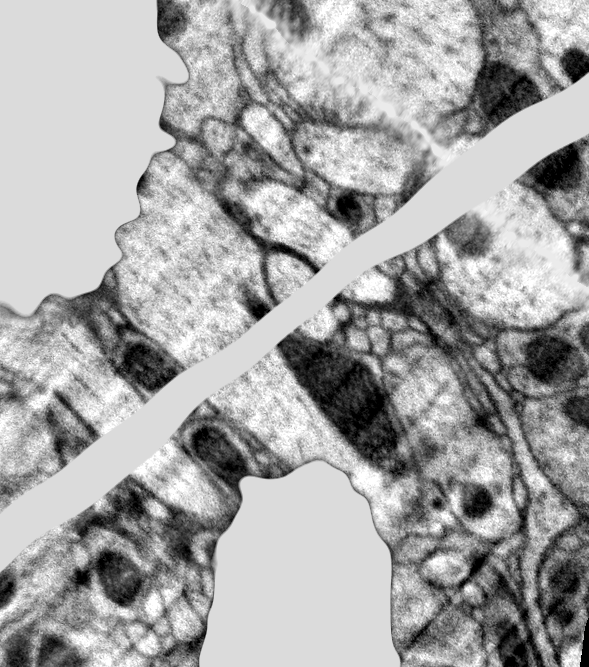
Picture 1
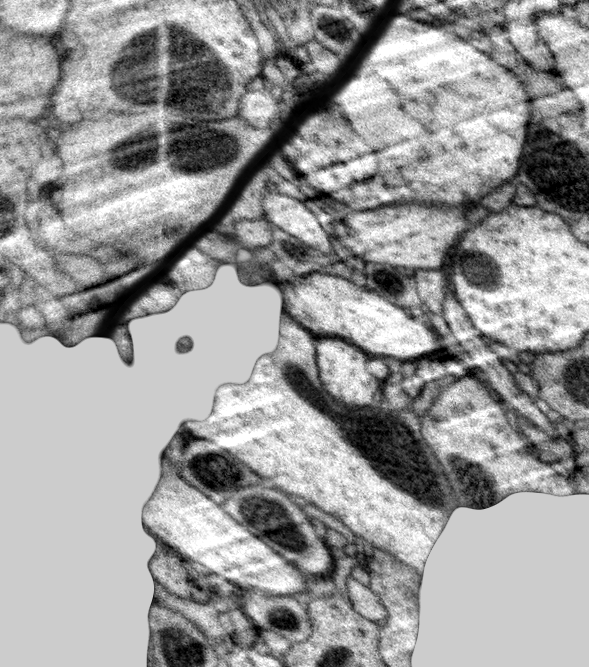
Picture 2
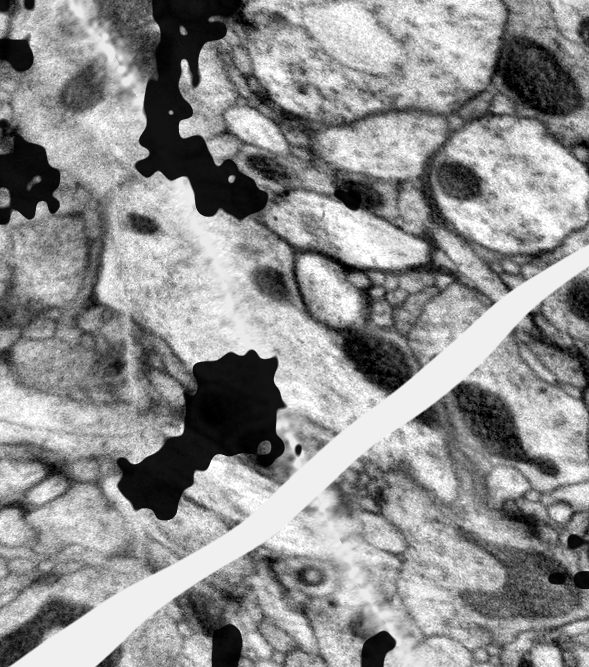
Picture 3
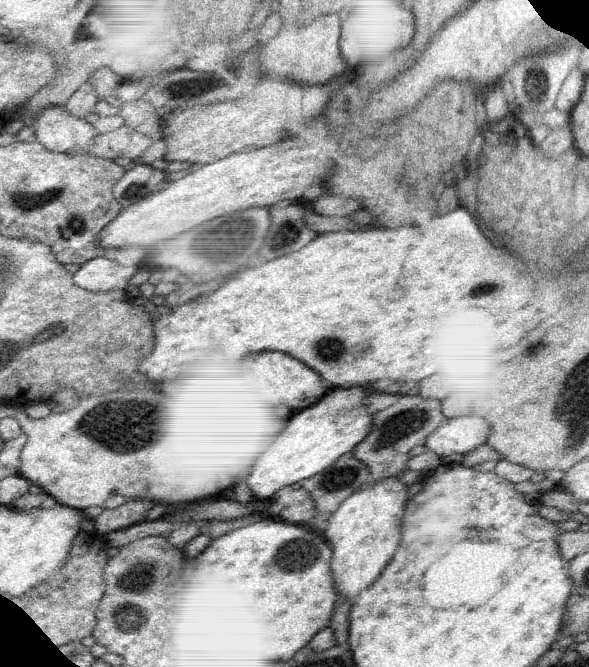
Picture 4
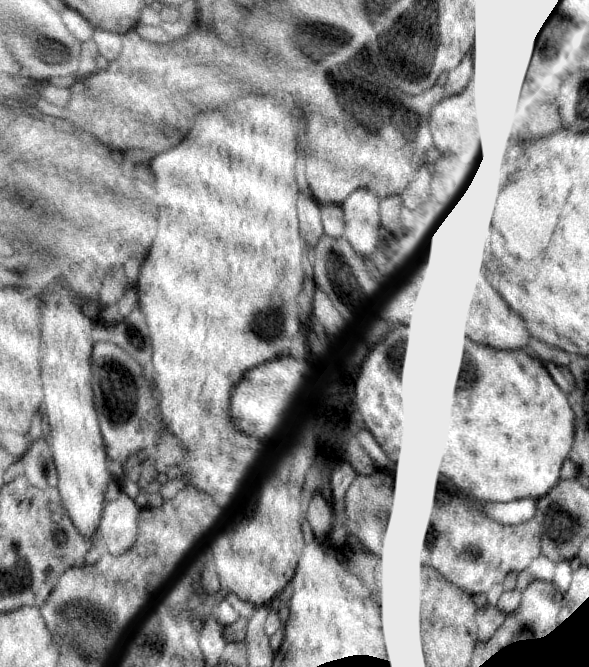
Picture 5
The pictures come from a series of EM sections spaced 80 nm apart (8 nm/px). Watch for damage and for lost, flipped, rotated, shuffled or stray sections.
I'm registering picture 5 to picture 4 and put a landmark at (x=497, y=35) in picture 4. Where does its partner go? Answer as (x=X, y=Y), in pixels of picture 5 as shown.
(x=1, y=76)

